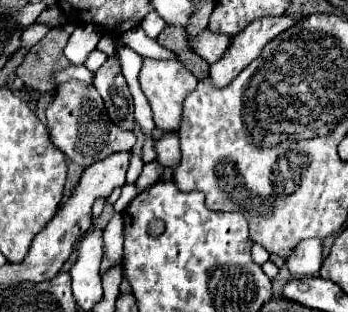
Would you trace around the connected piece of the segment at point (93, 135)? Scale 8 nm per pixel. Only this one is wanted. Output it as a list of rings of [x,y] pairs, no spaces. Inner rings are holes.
[[[67,81],[57,85],[53,101],[47,107],[47,125],[53,145],[81,167],[89,167],[117,151],[131,151],[131,147],[135,145],[133,133],[123,131],[109,121],[103,99],[95,91],[95,87],[81,81]]]

